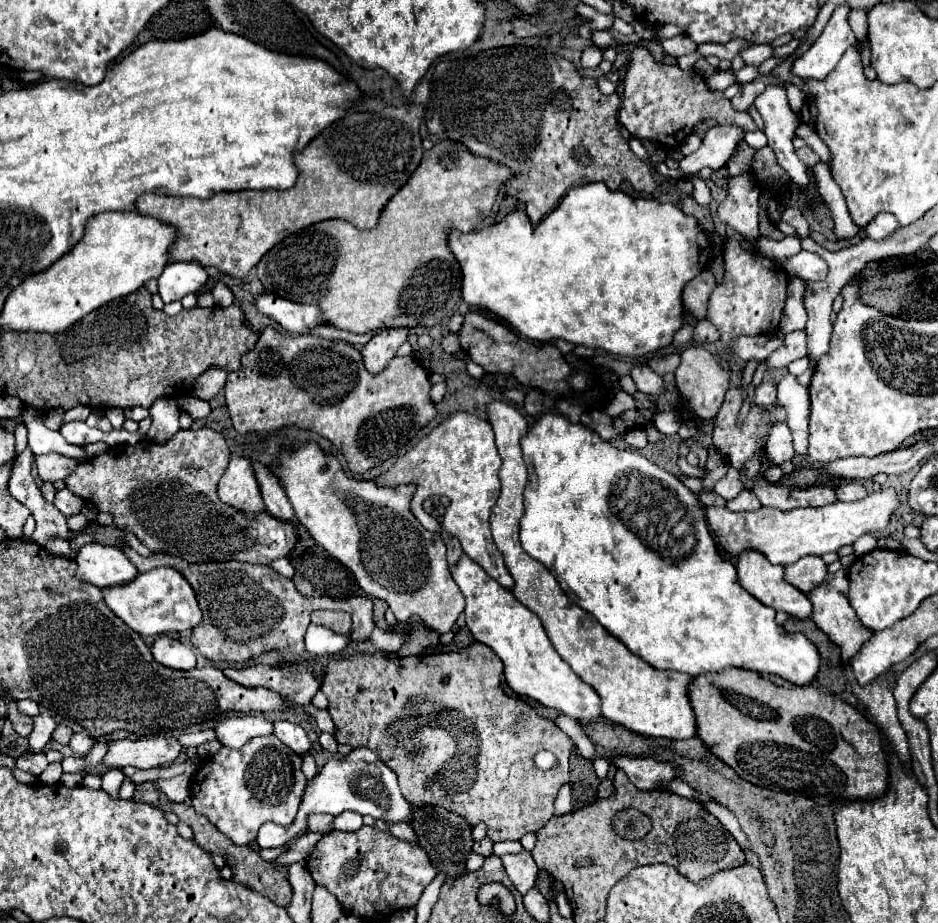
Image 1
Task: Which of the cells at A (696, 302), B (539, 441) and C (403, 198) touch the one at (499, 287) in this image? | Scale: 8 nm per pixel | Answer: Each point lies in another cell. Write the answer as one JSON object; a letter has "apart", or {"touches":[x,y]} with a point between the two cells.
{"A":{"touches":[684,288]},"B":"apart","C":{"touches":[456,258]}}

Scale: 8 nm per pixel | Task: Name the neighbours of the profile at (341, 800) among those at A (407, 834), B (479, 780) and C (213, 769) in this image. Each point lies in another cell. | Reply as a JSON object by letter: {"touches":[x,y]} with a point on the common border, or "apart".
{"A":{"touches":[399,822]},"B":{"touches":[388,767]},"C":{"touches":[280,824]}}

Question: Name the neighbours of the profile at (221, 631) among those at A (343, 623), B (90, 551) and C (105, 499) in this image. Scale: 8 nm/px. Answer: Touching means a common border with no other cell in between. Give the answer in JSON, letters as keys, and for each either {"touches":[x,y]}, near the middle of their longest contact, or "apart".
{"A":{"touches":[335,610]},"B":{"touches":[130,560]},"C":{"touches":[209,561]}}

